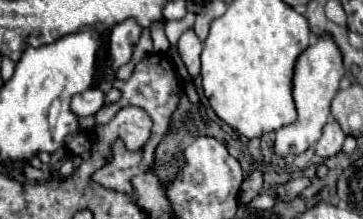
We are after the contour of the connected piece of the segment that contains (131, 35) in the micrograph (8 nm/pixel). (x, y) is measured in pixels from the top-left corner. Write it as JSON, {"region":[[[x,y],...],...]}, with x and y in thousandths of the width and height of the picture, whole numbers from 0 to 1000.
{"region":[[[350,87],[306,132],[300,160],[300,260],[311,269],[311,315],[289,324],[289,342],[317,333],[333,297],[344,297],[361,269],[366,215],[388,160],[388,123],[372,105],[372,87]]]}

